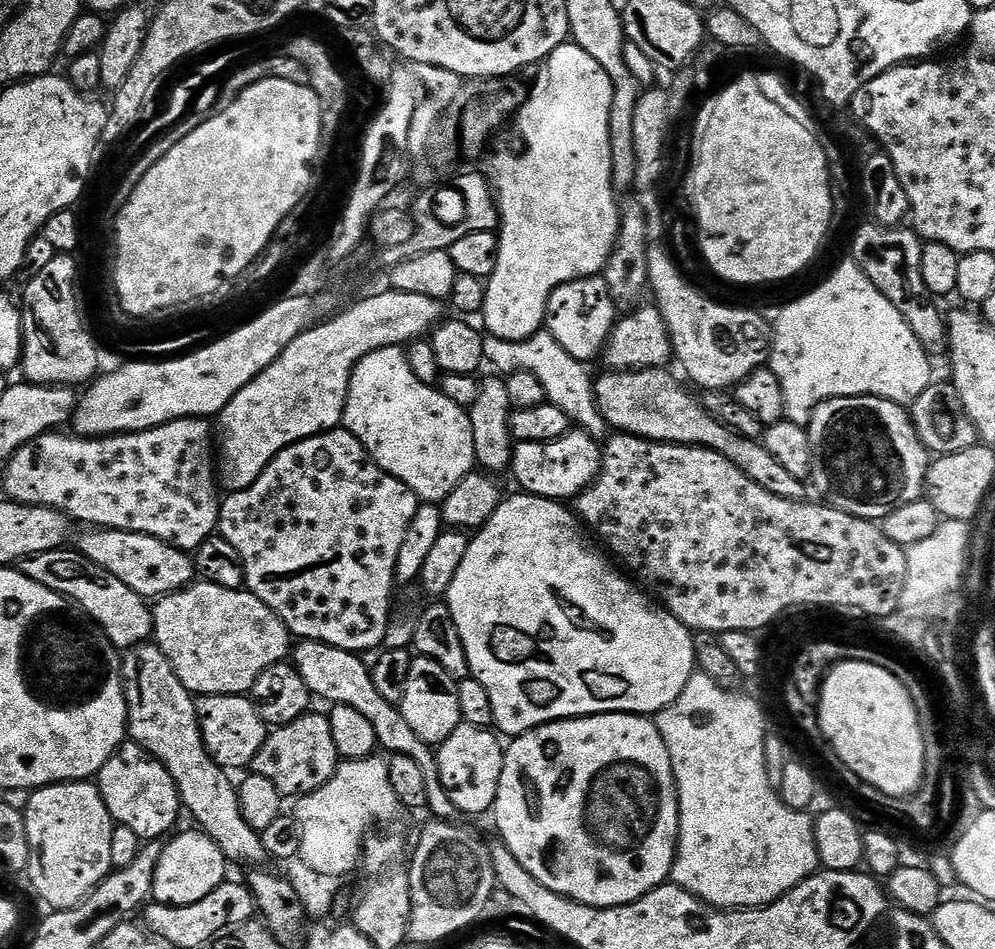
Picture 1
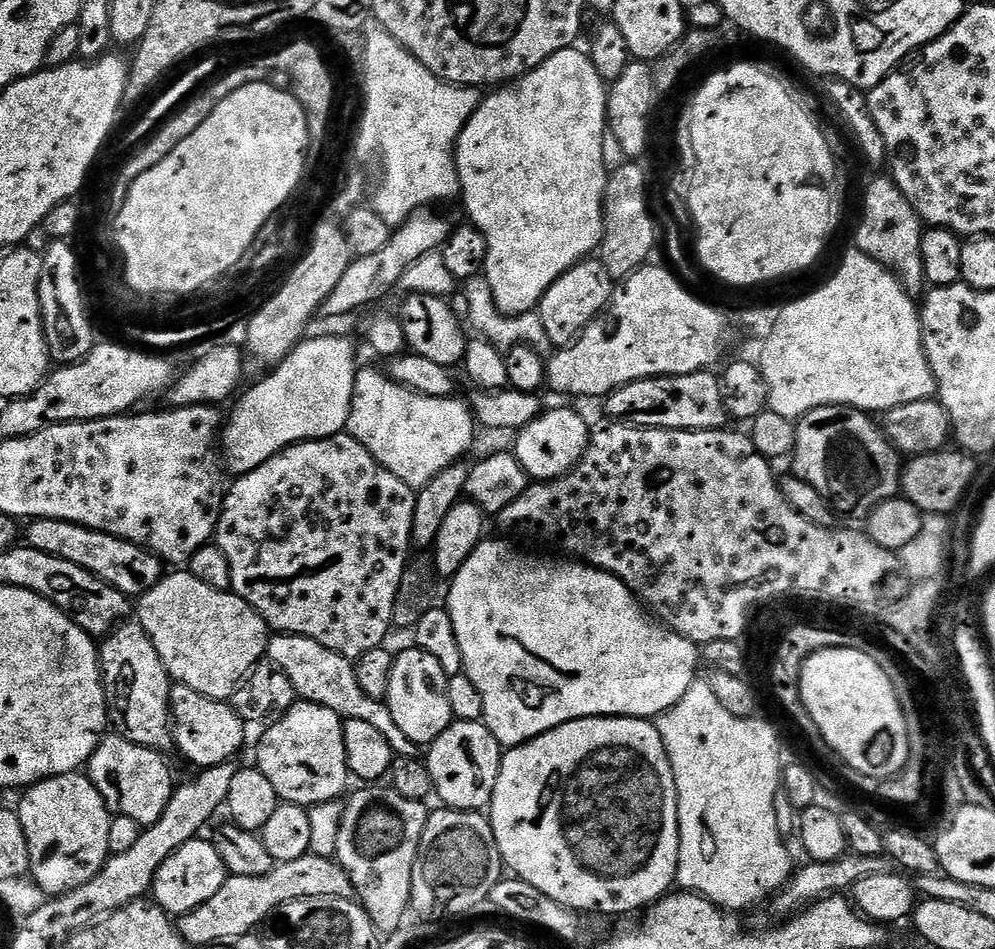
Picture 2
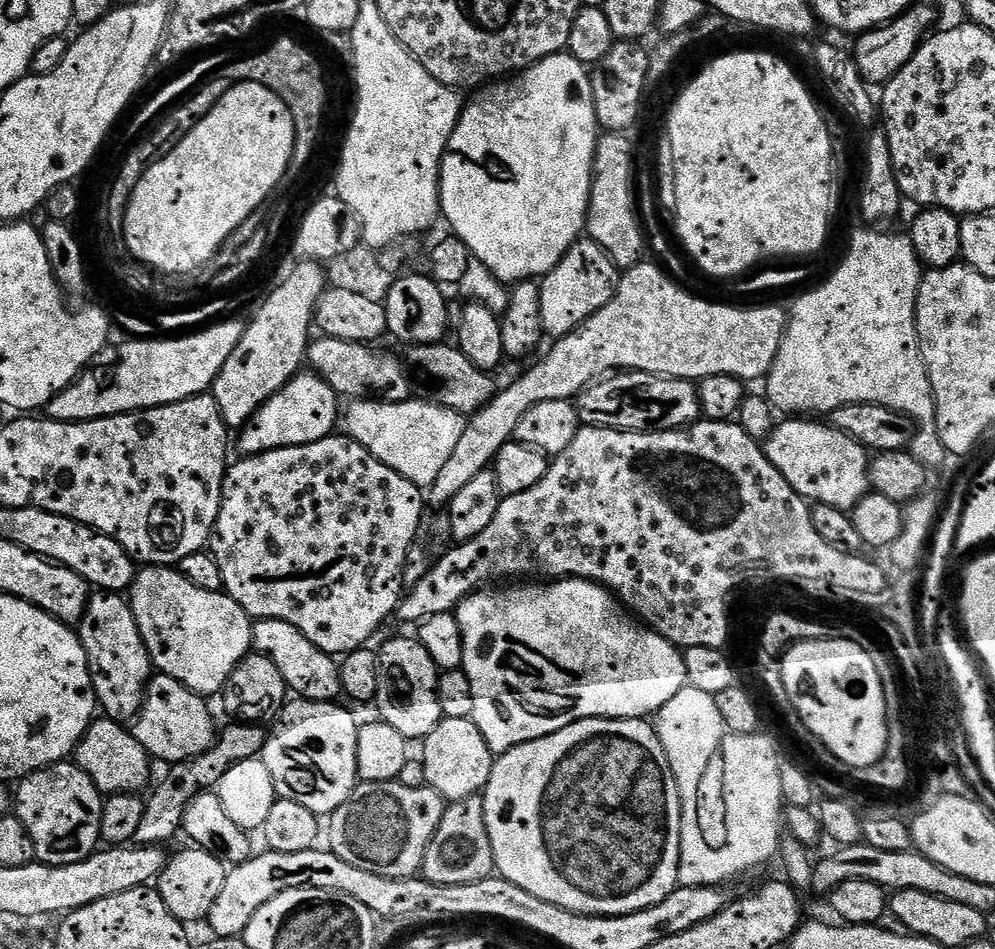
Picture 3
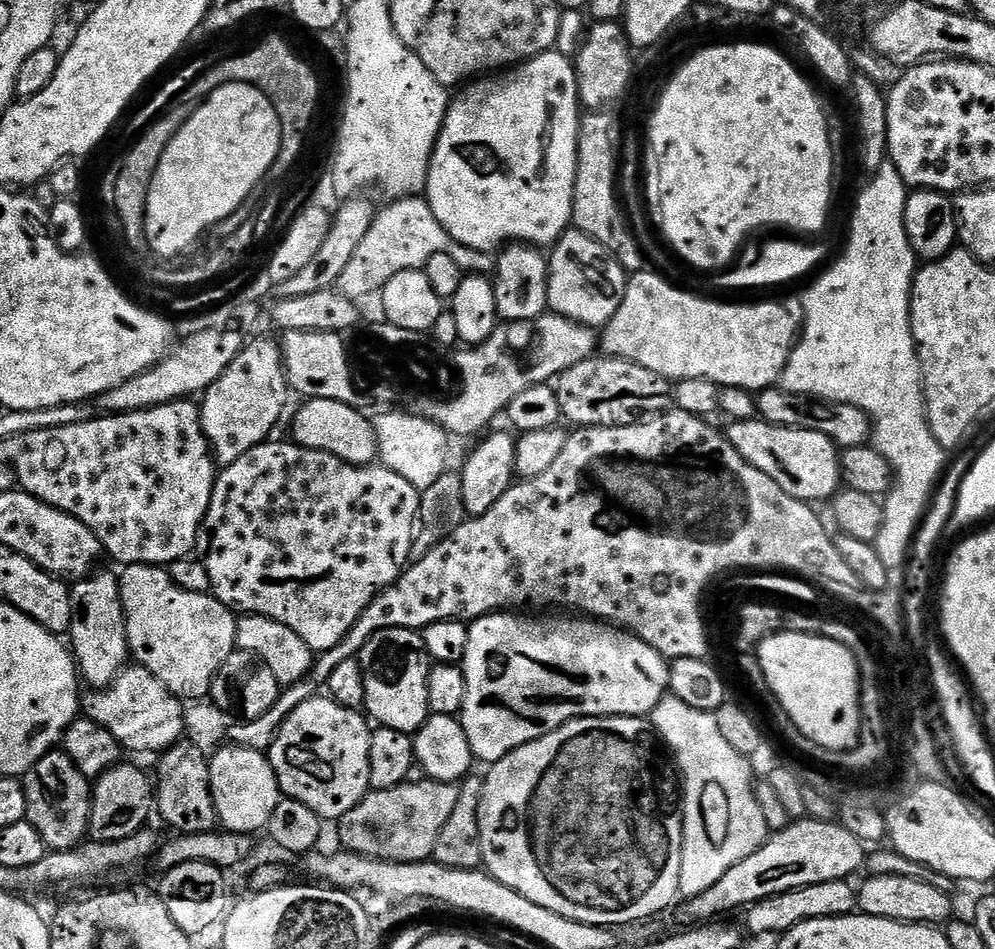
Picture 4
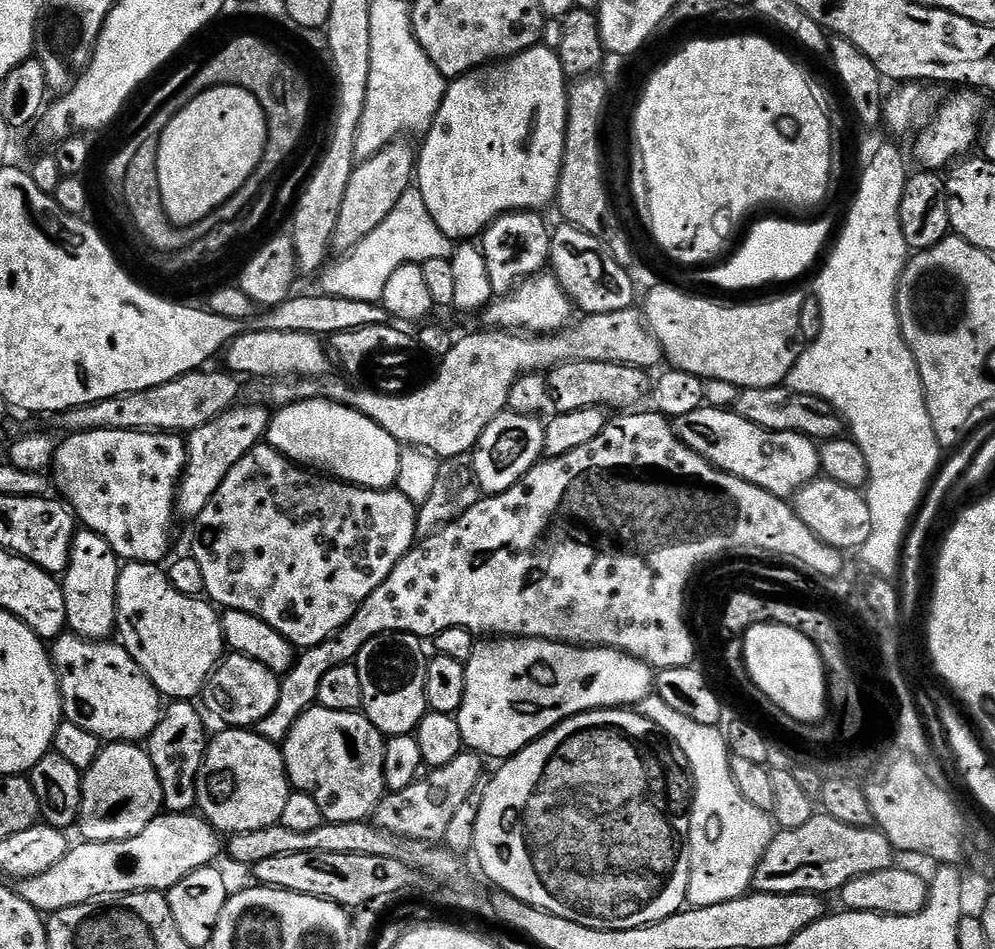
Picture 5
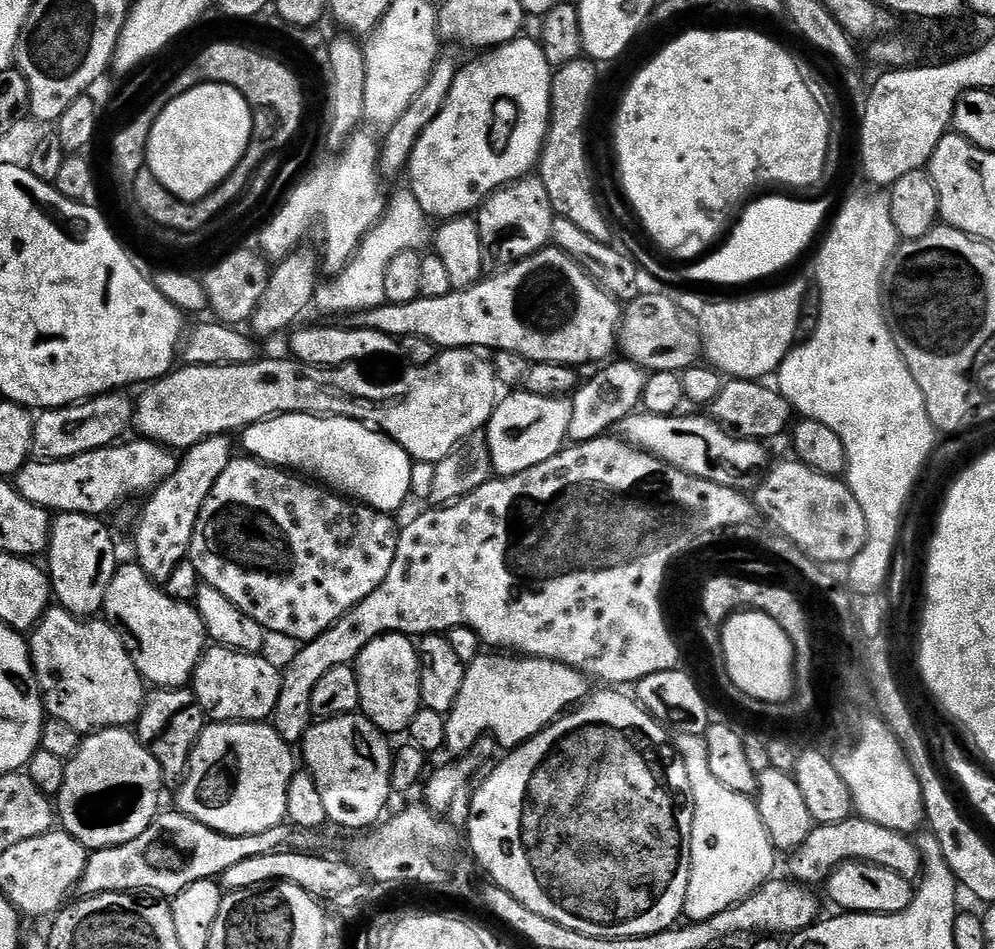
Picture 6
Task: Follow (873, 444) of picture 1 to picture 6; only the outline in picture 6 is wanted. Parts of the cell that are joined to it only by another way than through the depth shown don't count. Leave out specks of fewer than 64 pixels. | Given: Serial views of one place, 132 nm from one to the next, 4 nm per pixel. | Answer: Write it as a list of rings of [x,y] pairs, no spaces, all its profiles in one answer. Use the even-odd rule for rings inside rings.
[[[640,410],[635,414],[627,416],[618,426],[618,432],[627,443],[641,452],[648,452],[654,458],[661,460],[664,464],[677,468],[678,470],[706,482],[714,482],[718,486],[735,488],[740,490],[755,489],[758,477],[769,467],[768,452],[763,443],[758,440],[745,440],[731,432],[727,428],[721,428],[715,420],[704,416],[650,416],[647,412]]]

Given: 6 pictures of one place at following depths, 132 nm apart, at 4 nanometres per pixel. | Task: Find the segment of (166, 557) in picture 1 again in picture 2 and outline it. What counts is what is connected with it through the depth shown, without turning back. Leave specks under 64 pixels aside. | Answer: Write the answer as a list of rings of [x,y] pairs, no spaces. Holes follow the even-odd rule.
[[[32,520],[29,525],[27,547],[37,548],[51,556],[66,558],[66,562],[74,562],[74,566],[82,566],[82,570],[94,574],[99,580],[105,580],[123,596],[139,598],[165,575],[165,561],[147,548],[140,548],[123,540],[121,536],[111,536],[65,520]]]

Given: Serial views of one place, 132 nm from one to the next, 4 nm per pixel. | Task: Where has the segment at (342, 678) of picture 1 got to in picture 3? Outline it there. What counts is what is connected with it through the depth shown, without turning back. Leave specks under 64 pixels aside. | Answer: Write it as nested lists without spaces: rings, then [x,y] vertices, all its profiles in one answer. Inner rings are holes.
[[[256,620],[252,626],[252,646],[255,652],[270,658],[278,666],[282,678],[297,697],[321,702],[336,702],[341,699],[340,665],[327,652],[314,646],[290,622],[281,620]]]

